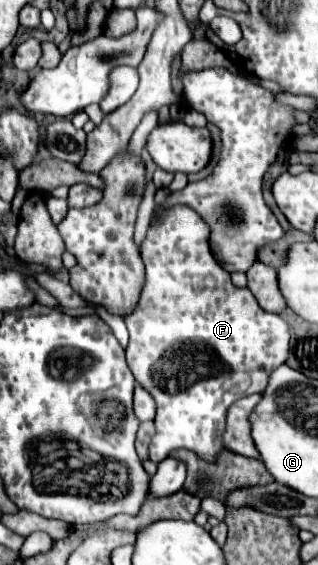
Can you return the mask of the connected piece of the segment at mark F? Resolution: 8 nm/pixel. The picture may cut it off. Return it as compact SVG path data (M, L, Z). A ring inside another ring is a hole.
M178 205L162 217L162 225L154 225L154 227L148 229L148 235L146 235L146 239L142 243L142 251L140 251L144 267L146 267L146 283L144 283L144 289L142 289L142 299L138 303L138 309L134 311L134 315L126 317L126 327L130 331L130 343L128 343L128 349L126 349L126 359L128 359L128 367L134 373L136 381L156 401L156 419L154 419L156 433L154 433L154 437L150 441L150 447L148 447L148 457L154 463L164 461L176 449L188 449L188 451L196 453L198 457L202 457L204 461L214 463L218 459L218 453L226 451L224 441L222 441L222 433L226 431L226 413L228 413L230 405L234 405L234 401L238 401L242 397L248 397L252 393L264 393L266 383L270 379L270 373L278 365L286 363L288 353L290 353L290 329L288 329L286 321L280 315L272 315L272 313L262 311L258 301L250 293L250 289L238 289L238 287L232 285L230 275L222 267L218 267L218 263L210 255L210 247L208 247L206 239L208 239L208 225L200 219L200 215L194 213L192 209L184 207L184 205Z

